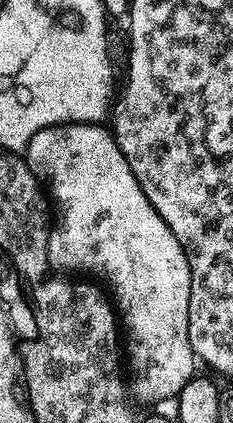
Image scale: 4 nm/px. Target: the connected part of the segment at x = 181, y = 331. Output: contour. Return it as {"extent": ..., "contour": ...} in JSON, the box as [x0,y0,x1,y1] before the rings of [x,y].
{"extent":[26,124,198,406],"contour":[[[55,124],[34,134],[26,149],[26,159],[36,179],[50,189],[51,199],[60,203],[60,221],[55,221],[48,234],[49,269],[97,276],[120,299],[118,316],[123,331],[128,331],[126,356],[132,359],[136,371],[136,377],[130,380],[130,392],[135,399],[137,396],[142,403],[152,406],[158,400],[179,396],[182,386],[198,368],[188,333],[190,266],[178,238],[174,238],[170,226],[166,226],[158,210],[150,206],[142,186],[138,186],[138,178],[134,178],[134,170],[130,170],[130,162],[126,162],[115,136],[100,124]]]}

